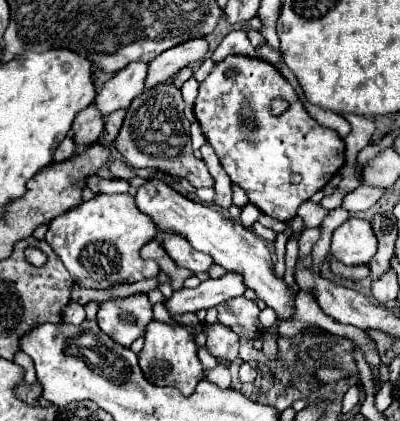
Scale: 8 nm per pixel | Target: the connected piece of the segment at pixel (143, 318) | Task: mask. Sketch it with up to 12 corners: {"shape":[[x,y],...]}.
{"shape":[[146,294],[102,302],[100,330],[122,346],[144,336],[154,312]]}

